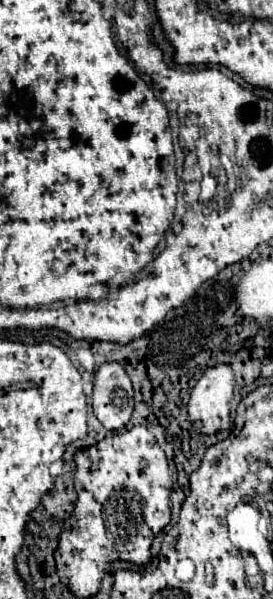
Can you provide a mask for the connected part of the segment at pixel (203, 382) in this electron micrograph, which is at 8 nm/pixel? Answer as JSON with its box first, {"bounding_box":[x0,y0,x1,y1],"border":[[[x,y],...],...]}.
{"bounding_box":[187,364,235,434],"border":[[[227,364],[207,368],[191,390],[187,404],[189,422],[201,434],[215,434],[227,430],[229,422],[229,402],[233,398],[235,376]]]}

